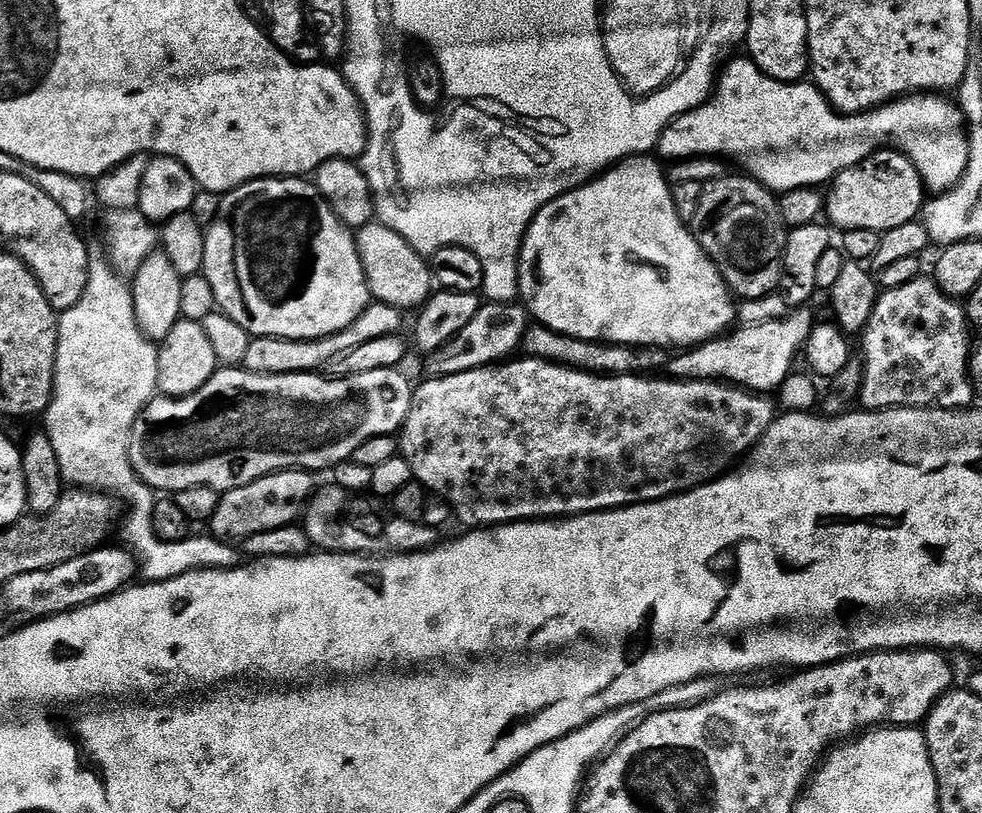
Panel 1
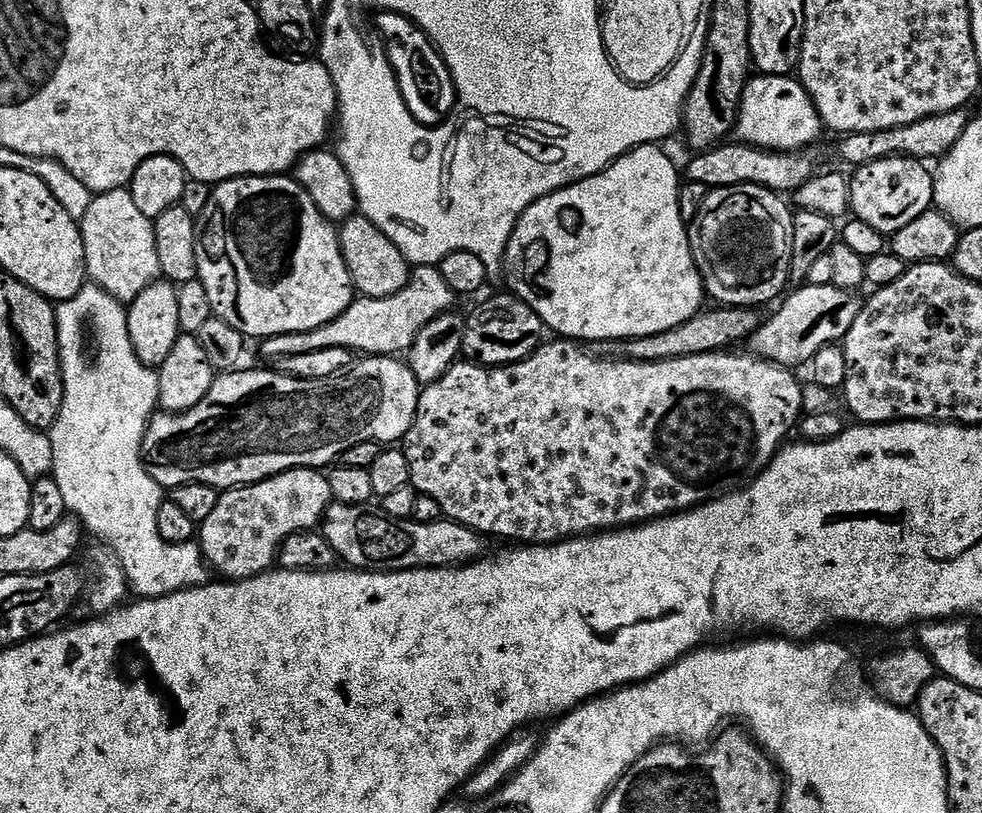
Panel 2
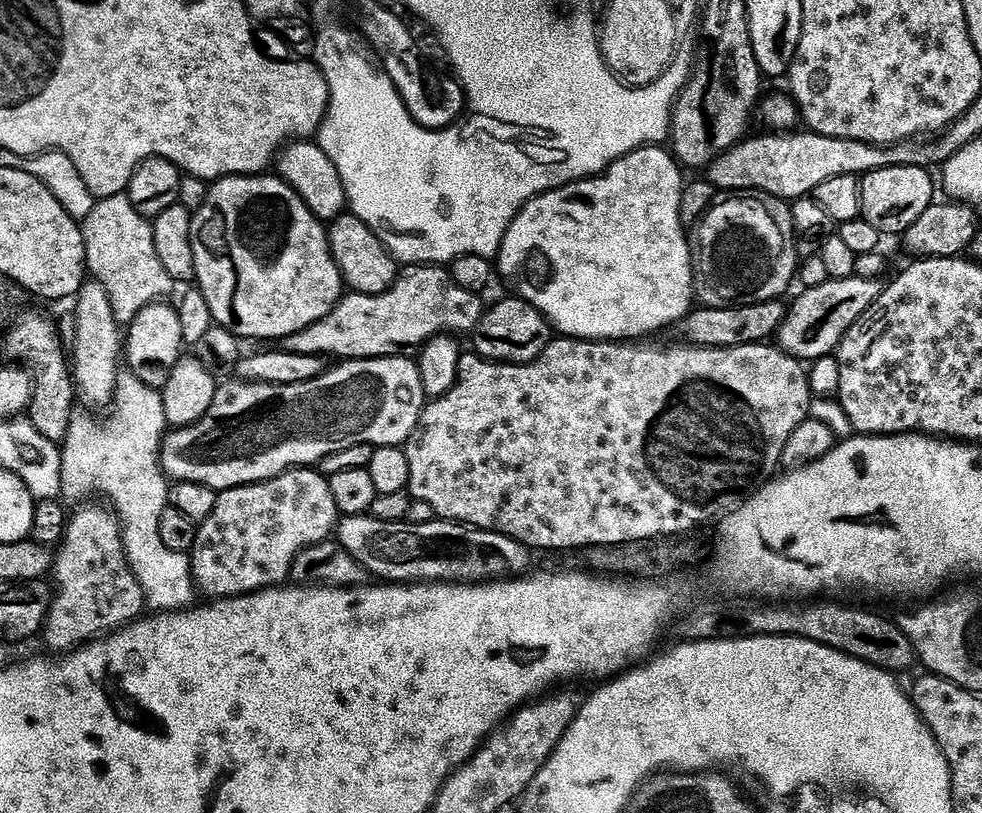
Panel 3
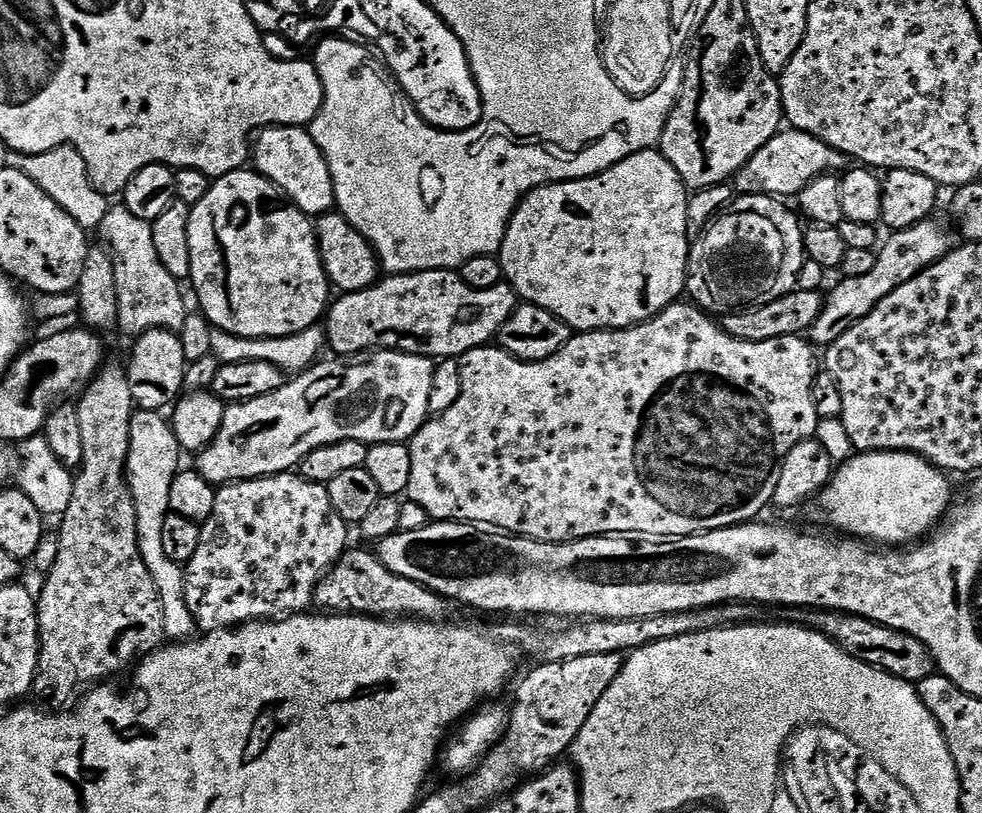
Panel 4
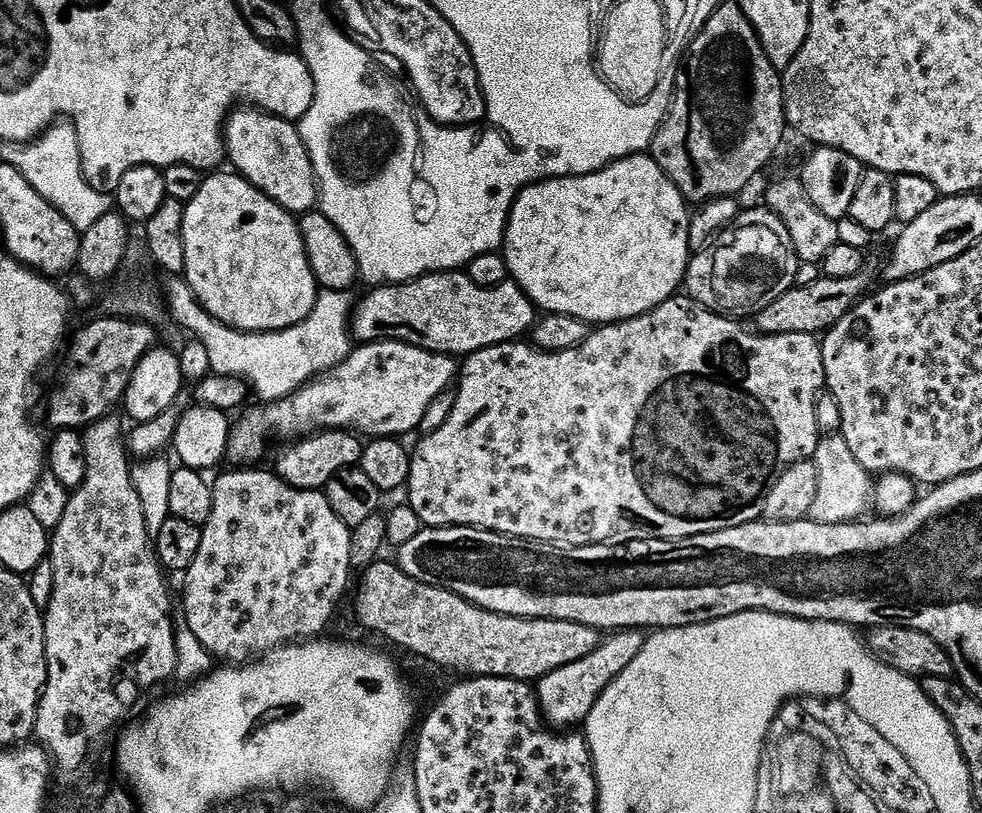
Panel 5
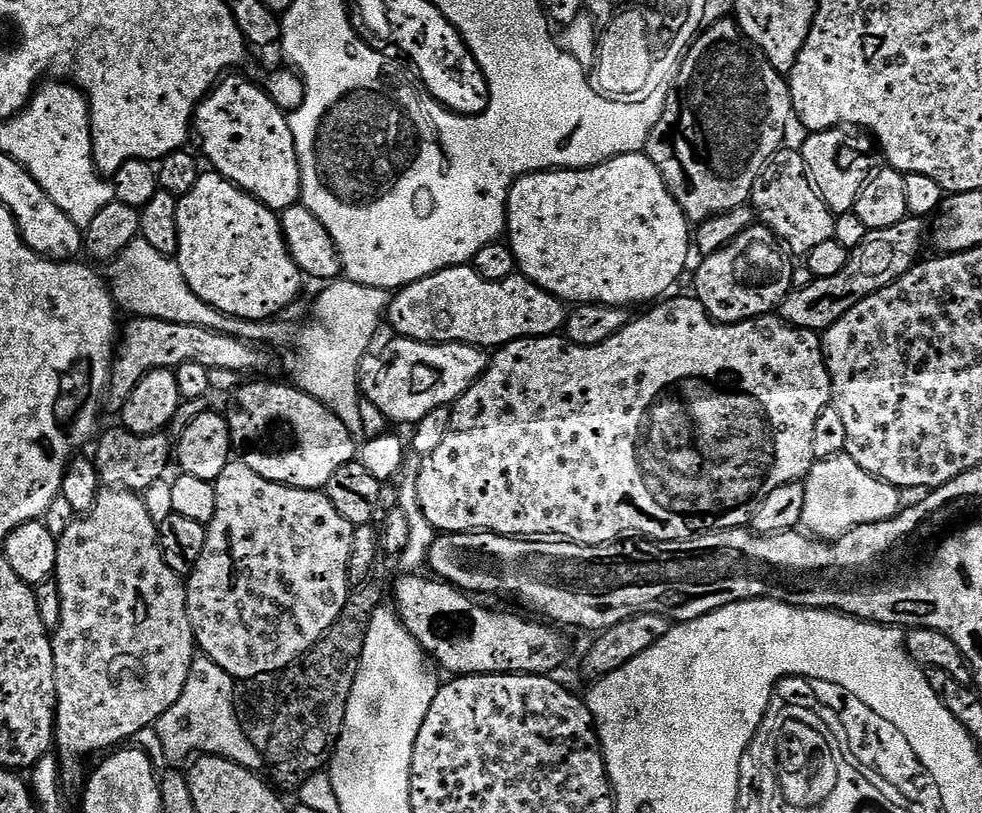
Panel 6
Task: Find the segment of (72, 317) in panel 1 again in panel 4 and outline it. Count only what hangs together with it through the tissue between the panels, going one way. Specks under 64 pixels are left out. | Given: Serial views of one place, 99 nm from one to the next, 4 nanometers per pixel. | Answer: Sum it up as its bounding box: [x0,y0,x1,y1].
[128,411,197,642]

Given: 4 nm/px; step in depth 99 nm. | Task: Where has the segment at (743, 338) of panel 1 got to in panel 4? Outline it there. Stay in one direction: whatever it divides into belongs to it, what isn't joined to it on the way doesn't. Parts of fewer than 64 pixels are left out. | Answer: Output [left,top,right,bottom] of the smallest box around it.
[806,218,954,346]

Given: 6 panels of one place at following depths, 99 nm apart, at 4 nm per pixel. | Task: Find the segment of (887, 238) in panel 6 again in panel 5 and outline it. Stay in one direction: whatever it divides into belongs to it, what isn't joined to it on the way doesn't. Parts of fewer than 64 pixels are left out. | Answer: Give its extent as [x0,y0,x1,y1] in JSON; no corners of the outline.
[755,270,869,336]

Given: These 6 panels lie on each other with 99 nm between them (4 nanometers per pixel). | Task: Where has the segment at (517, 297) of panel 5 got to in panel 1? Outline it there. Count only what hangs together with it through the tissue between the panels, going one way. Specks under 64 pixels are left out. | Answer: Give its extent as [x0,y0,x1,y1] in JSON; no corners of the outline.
[243,302,401,374]

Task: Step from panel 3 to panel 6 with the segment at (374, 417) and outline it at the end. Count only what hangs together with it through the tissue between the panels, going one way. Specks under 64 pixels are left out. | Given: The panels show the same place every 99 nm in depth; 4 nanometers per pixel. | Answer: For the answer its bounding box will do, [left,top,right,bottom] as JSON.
[360,338,489,426]

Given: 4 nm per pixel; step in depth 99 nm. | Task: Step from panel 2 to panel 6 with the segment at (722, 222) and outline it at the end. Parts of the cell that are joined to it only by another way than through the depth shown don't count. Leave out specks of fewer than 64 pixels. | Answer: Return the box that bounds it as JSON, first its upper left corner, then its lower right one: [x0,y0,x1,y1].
[694,226,793,324]

